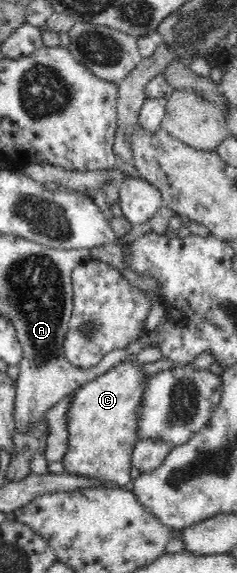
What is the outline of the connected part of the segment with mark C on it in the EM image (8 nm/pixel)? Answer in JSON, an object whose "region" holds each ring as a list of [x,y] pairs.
{"region":[[[125,360],[111,370],[86,382],[74,394],[66,412],[68,449],[61,459],[65,474],[92,476],[125,489],[132,479],[131,457],[137,438],[140,402],[149,374],[143,373],[136,360]]]}

